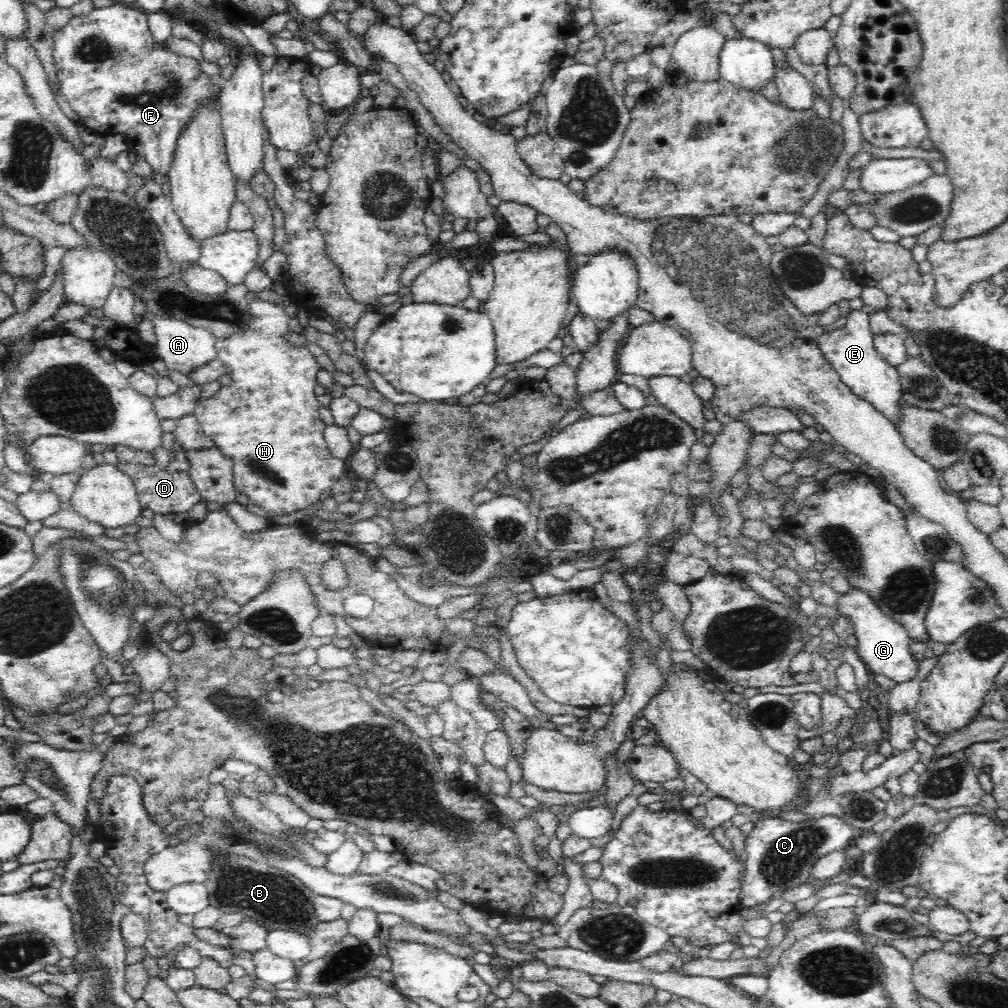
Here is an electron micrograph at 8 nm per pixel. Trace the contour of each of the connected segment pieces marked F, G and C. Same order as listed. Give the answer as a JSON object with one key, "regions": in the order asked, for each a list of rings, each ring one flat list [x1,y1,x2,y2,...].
{"regions":[[[116,2,111,7,95,8,88,15,72,16,60,30,54,31,52,44,57,79,61,86,61,95,63,98,66,98,71,108,78,115,78,123,92,129,96,135,104,138,116,133,125,134,130,145,134,146,137,155,140,155,150,163,153,173,167,175,172,165,173,151,176,149,181,125,184,124,184,120,188,120,189,113,196,106,196,100,200,100,208,89,208,75,202,71,199,61,170,53,165,48,164,42,159,43,152,37,152,33,148,30,148,25,146,25,146,13,134,5,122,4,120,2]],[[851,585,846,592,840,592,833,605,841,619,846,619,858,645,855,647,858,657,864,661,868,671,875,675,886,676,894,682,902,683,912,680,917,674,918,663,910,653,911,639,908,632,884,615,877,602,863,589]],[[824,815,801,823,778,816,760,818,744,840,747,858,739,878,739,908,750,909,768,902,787,888,808,883,808,868,814,858,826,852,845,851,853,844,857,834,836,815]]]}

